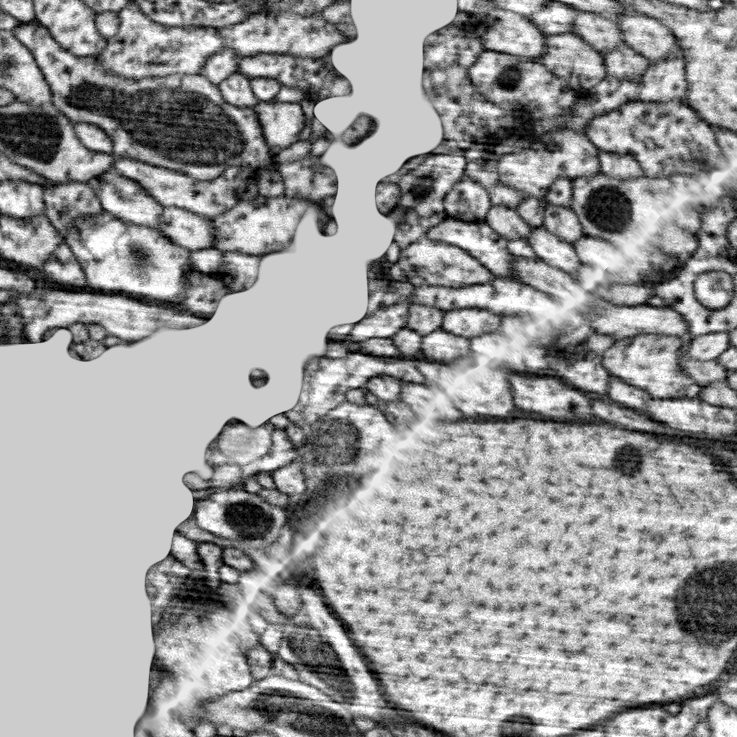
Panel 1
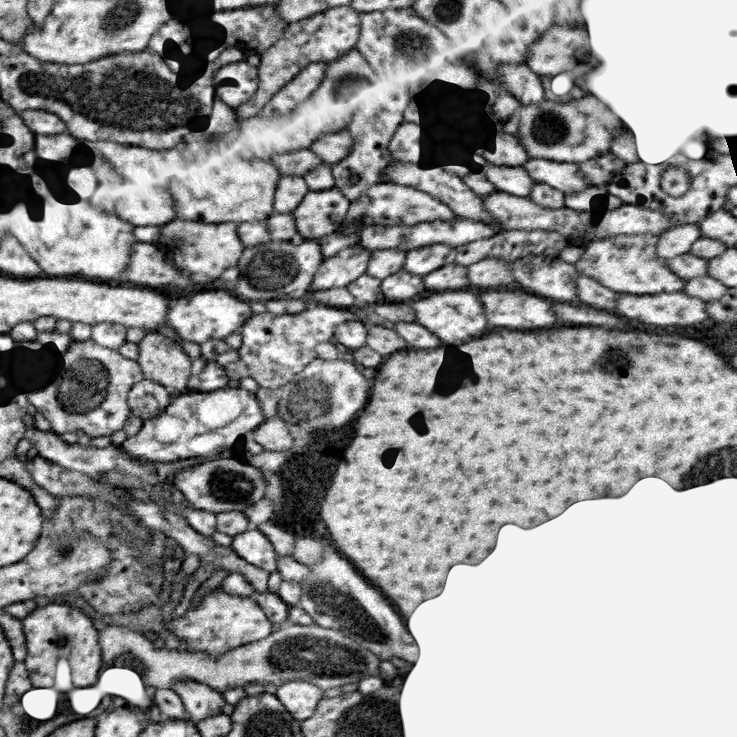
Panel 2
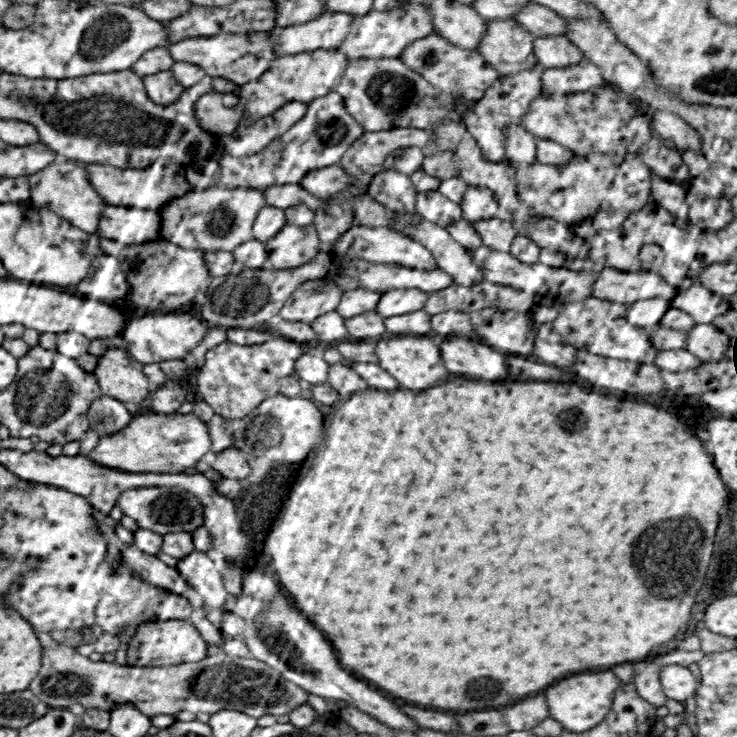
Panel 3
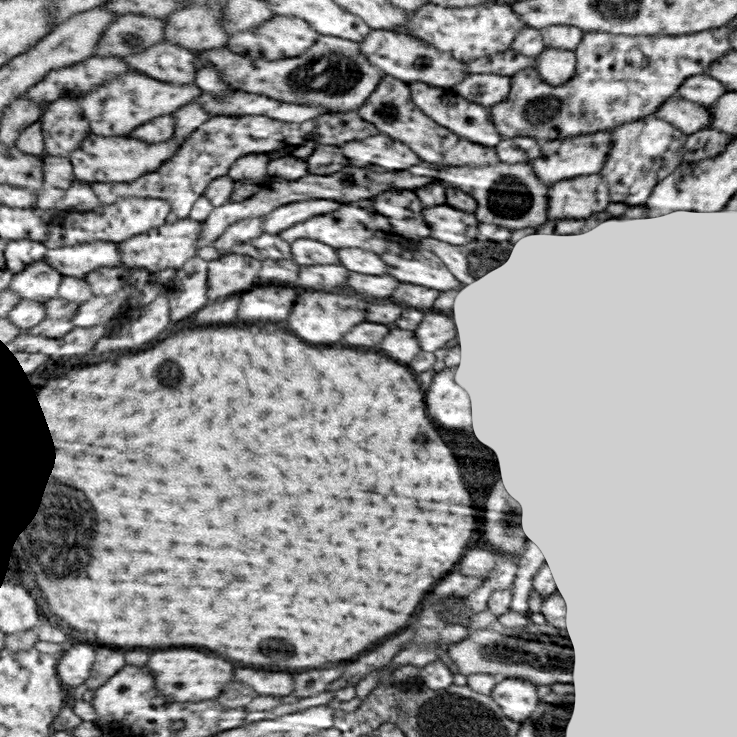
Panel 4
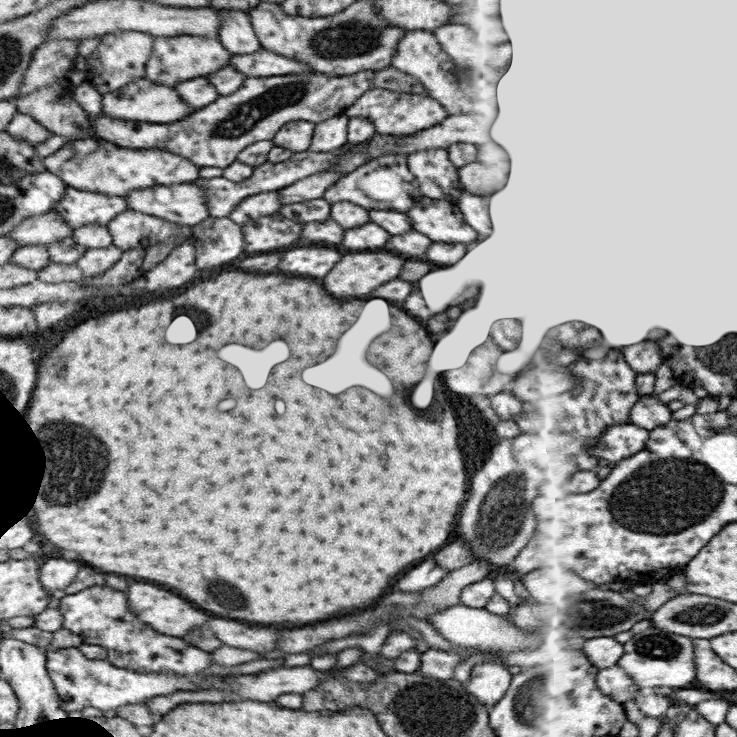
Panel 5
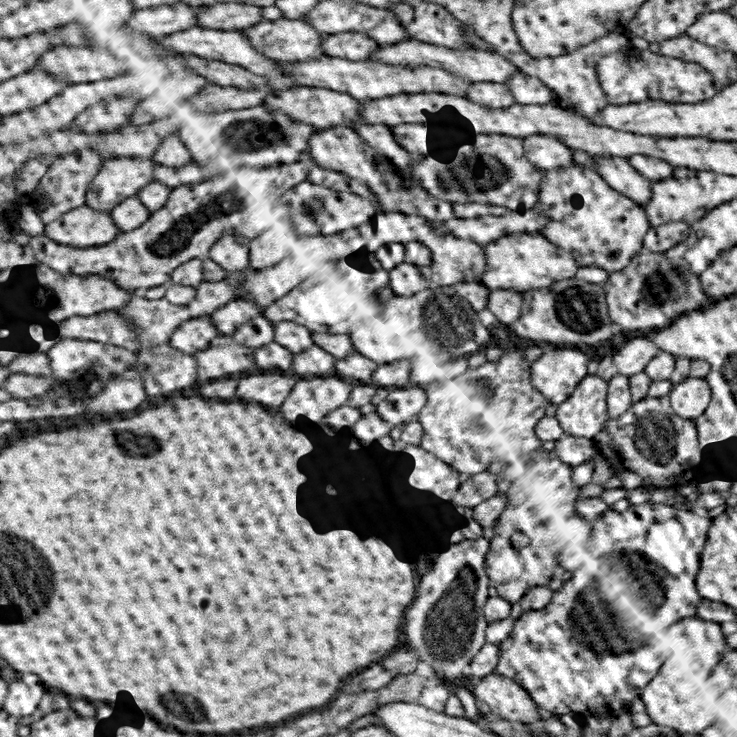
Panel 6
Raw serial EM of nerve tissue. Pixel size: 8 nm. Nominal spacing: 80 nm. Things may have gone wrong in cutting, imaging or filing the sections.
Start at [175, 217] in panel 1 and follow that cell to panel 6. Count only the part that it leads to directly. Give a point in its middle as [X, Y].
[523, 263]

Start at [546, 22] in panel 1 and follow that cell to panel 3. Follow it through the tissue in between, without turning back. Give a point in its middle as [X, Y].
[502, 2]

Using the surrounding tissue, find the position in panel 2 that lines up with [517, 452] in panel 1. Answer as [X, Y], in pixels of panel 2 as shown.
[505, 368]

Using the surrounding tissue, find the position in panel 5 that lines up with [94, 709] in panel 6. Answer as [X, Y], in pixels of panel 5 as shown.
[131, 587]

